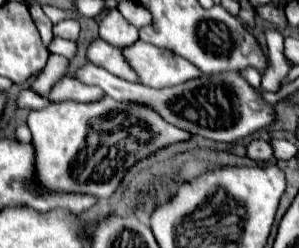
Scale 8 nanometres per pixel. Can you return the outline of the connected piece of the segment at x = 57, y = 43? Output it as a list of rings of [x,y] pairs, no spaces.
[[[54,38],[48,44],[48,50],[50,50],[50,54],[60,54],[64,58],[72,58],[76,52],[76,44],[70,40],[64,40],[64,38]]]

